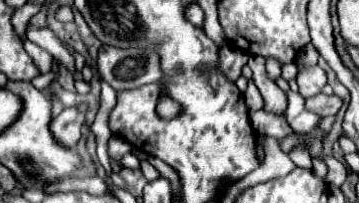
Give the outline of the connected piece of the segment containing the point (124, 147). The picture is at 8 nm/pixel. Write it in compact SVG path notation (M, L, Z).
M113 134L108 143L108 154L109 156L120 166L121 159L124 154L127 154L132 151L132 146L123 138L119 138L119 136Z

